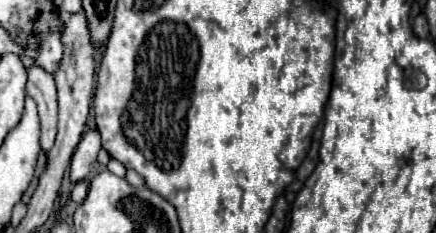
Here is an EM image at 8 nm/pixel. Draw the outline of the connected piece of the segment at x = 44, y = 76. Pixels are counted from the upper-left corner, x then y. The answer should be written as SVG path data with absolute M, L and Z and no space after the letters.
M33 65L27 69L27 95L37 101L41 117L41 147L49 151L57 137L57 87L51 73Z

